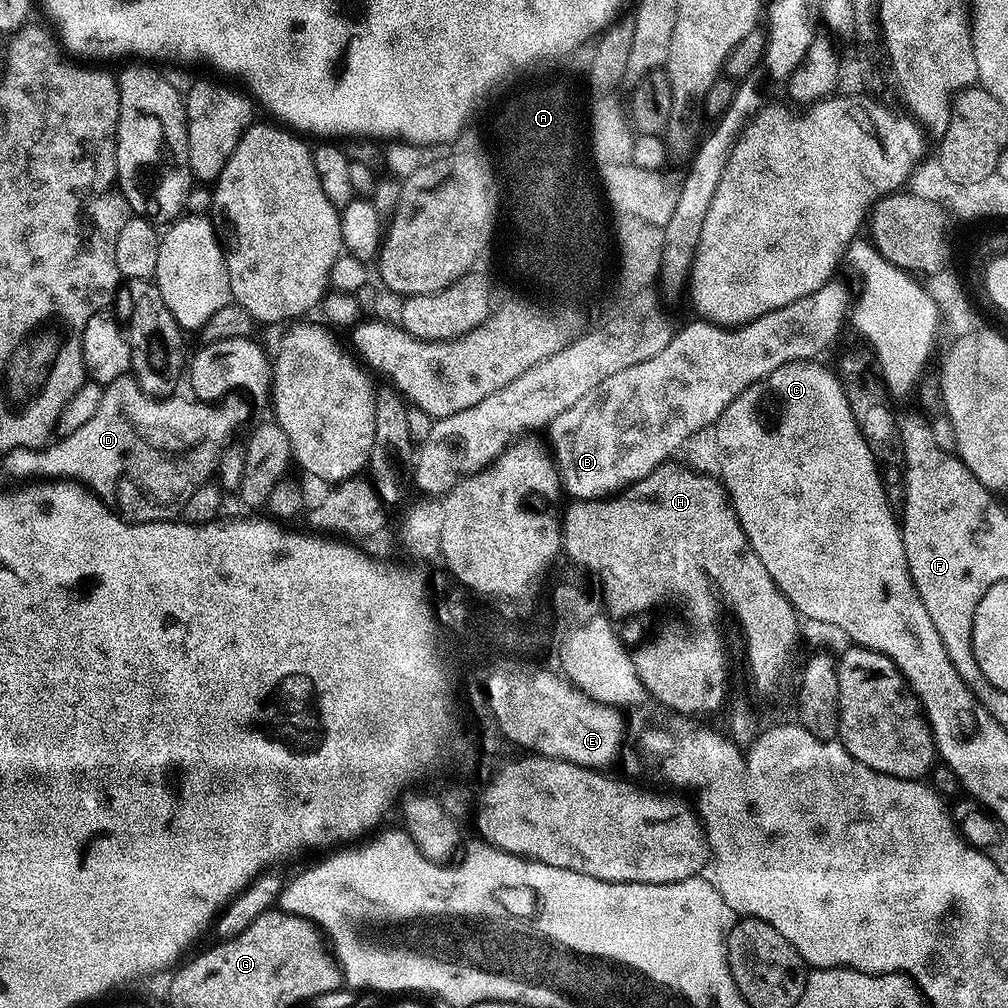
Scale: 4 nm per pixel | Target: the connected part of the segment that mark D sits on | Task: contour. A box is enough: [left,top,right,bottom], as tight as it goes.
[3,375,250,506]

